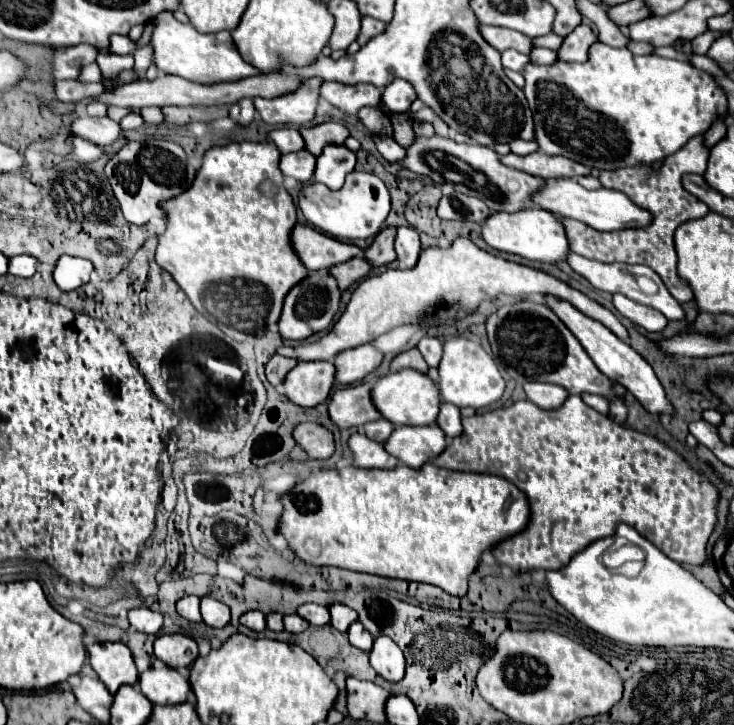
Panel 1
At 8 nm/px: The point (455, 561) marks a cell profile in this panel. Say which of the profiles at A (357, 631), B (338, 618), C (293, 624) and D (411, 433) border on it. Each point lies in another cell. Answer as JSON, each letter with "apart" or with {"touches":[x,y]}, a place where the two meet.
{"A":"apart","B":"apart","C":"apart","D":{"touches":[413,467]}}

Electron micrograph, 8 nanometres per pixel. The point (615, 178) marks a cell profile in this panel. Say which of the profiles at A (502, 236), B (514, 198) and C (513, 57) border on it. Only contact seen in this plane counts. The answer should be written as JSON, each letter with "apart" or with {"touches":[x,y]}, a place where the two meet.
{"A":{"touches":[566,234]},"B":"apart","C":"apart"}

